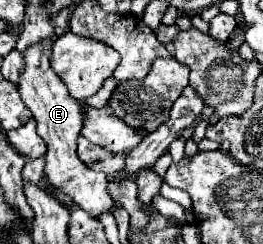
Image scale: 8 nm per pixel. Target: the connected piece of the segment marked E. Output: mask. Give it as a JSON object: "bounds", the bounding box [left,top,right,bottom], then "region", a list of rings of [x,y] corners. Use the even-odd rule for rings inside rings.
{"bounds":[17,39,113,219],"region":[[[43,39],[35,45],[31,45],[23,53],[23,67],[19,71],[19,81],[17,89],[21,93],[23,103],[27,109],[33,113],[37,121],[37,133],[47,145],[47,165],[45,165],[45,175],[49,183],[59,189],[61,193],[69,195],[79,209],[87,211],[91,217],[101,219],[103,213],[109,213],[113,207],[113,199],[107,193],[107,183],[105,183],[105,173],[89,169],[79,157],[77,157],[77,137],[83,125],[83,113],[81,105],[67,93],[67,87],[63,81],[53,73],[51,69],[51,39]]]}

